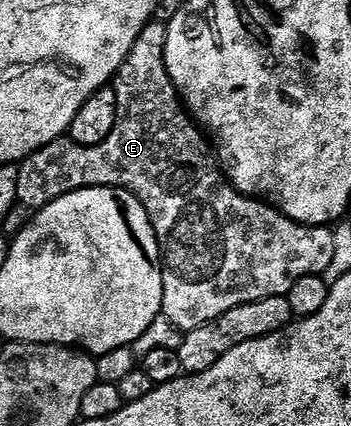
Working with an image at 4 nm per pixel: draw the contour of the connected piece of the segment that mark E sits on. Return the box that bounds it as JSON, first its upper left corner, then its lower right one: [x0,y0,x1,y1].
[16,22,334,334]

